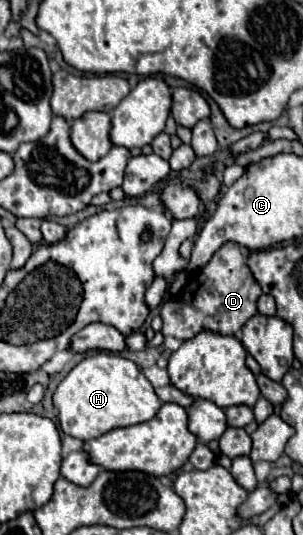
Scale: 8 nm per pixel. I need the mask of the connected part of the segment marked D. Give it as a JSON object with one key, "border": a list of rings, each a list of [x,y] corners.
{"border":[[[227,242],[223,244],[209,264],[201,268],[189,284],[183,288],[179,296],[169,298],[161,304],[161,318],[163,318],[163,336],[173,336],[177,340],[189,340],[199,330],[213,330],[219,334],[235,334],[241,326],[257,314],[257,298],[261,296],[261,286],[257,284],[255,276],[251,274],[245,254],[239,250],[239,244]]]}

